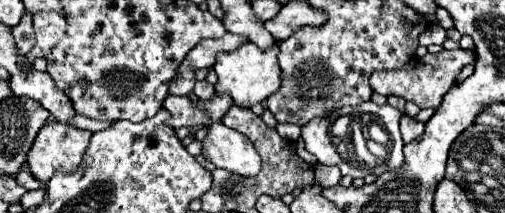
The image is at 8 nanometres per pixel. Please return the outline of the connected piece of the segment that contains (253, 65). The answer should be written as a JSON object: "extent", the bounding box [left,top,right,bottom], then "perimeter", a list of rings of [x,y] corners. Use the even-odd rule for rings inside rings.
{"extent":[214,41,280,109],"perimeter":[[[250,41],[232,53],[220,53],[220,57],[216,57],[214,63],[214,71],[218,75],[218,81],[214,85],[216,93],[218,95],[228,93],[232,97],[232,103],[244,109],[250,109],[252,105],[266,101],[280,87],[280,67],[276,55],[278,55],[278,43],[272,49],[260,51]]]}

